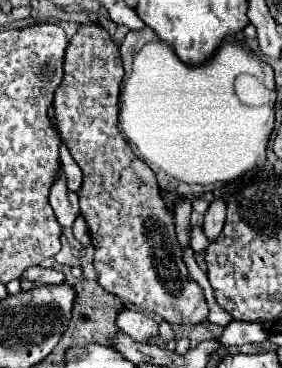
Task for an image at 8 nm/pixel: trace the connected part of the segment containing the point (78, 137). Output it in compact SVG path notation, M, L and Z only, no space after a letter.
M81 24L67 46L65 78L57 88L53 102L61 140L83 172L83 184L77 194L81 200L81 216L87 222L91 244L95 248L93 266L97 272L97 284L109 294L119 296L133 306L163 316L167 322L199 324L207 318L209 306L203 298L203 290L187 272L175 234L173 216L161 198L161 190L155 182L153 170L131 152L129 144L117 128L119 84L123 80L123 74L125 72L121 66L121 54L109 32L99 24Z

